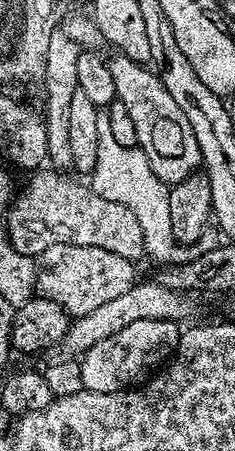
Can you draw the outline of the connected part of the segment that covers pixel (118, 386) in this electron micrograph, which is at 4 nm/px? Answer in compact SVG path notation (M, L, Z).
M142 319L110 335L110 339L94 343L94 347L90 347L90 351L86 351L80 361L85 390L90 393L121 393L123 389L139 386L149 374L159 370L175 354L180 346L181 332L179 324L165 323L162 319Z

